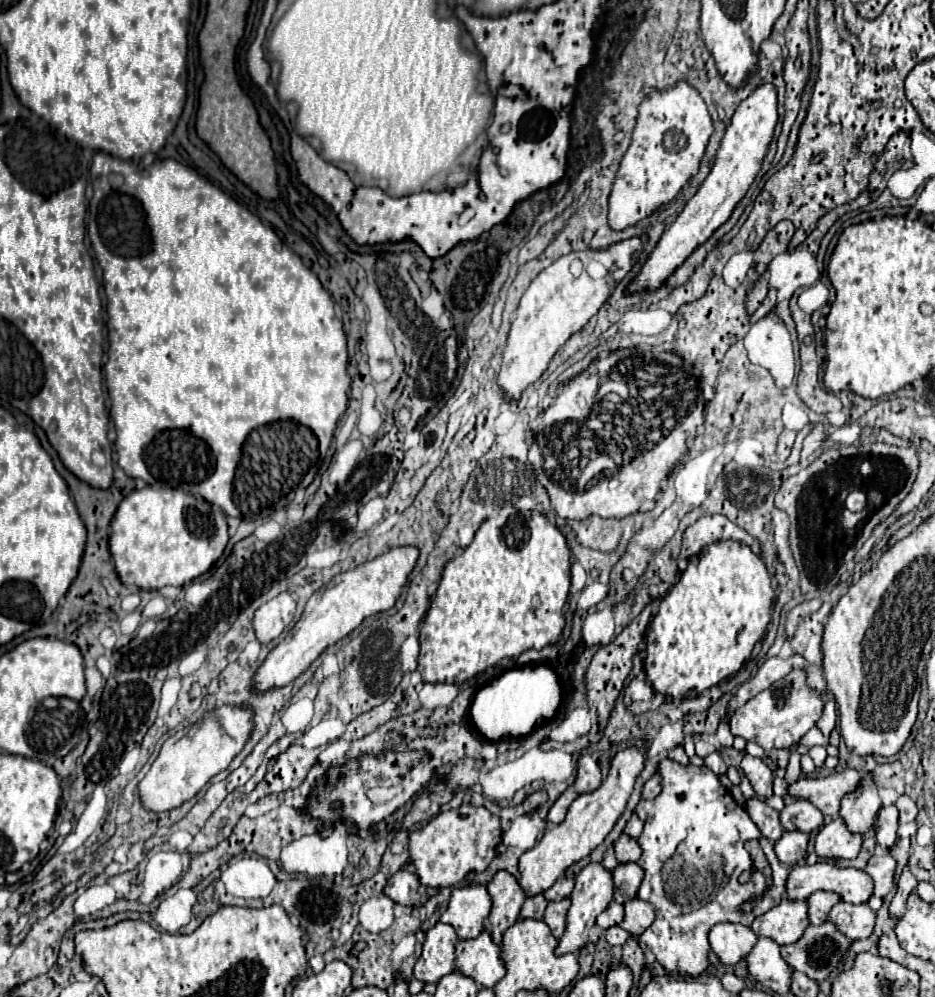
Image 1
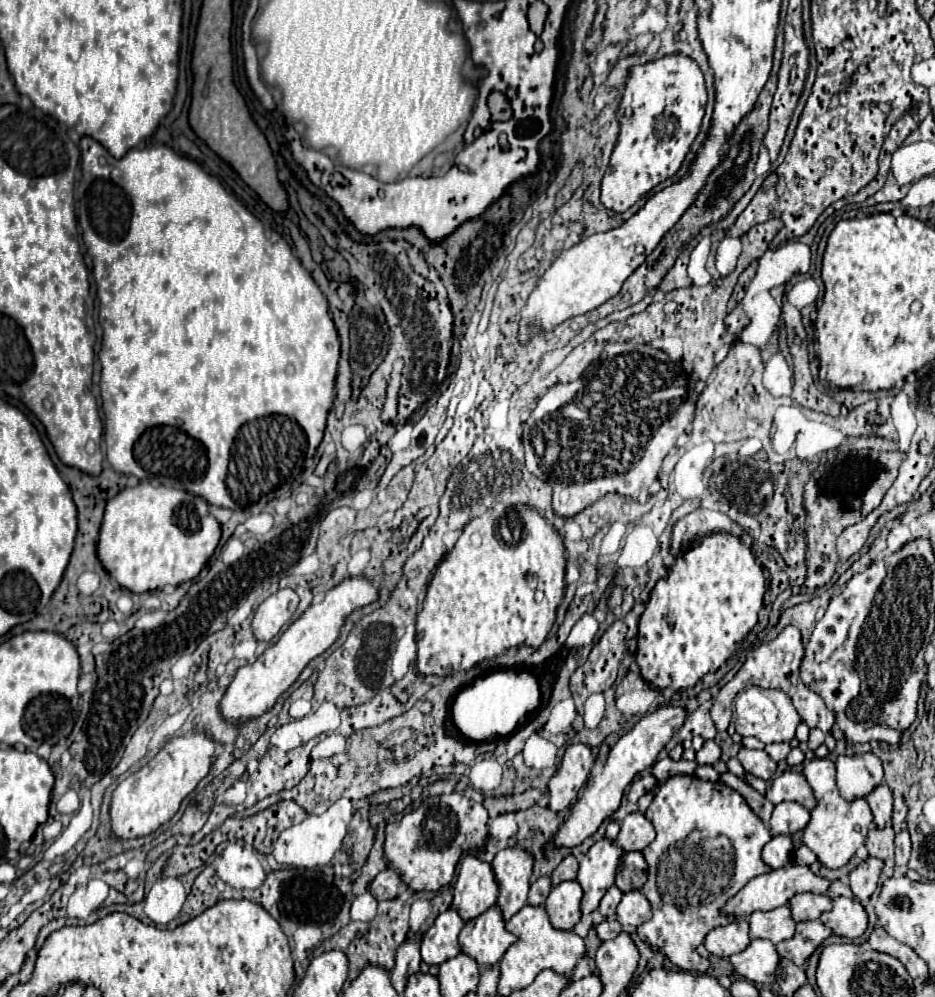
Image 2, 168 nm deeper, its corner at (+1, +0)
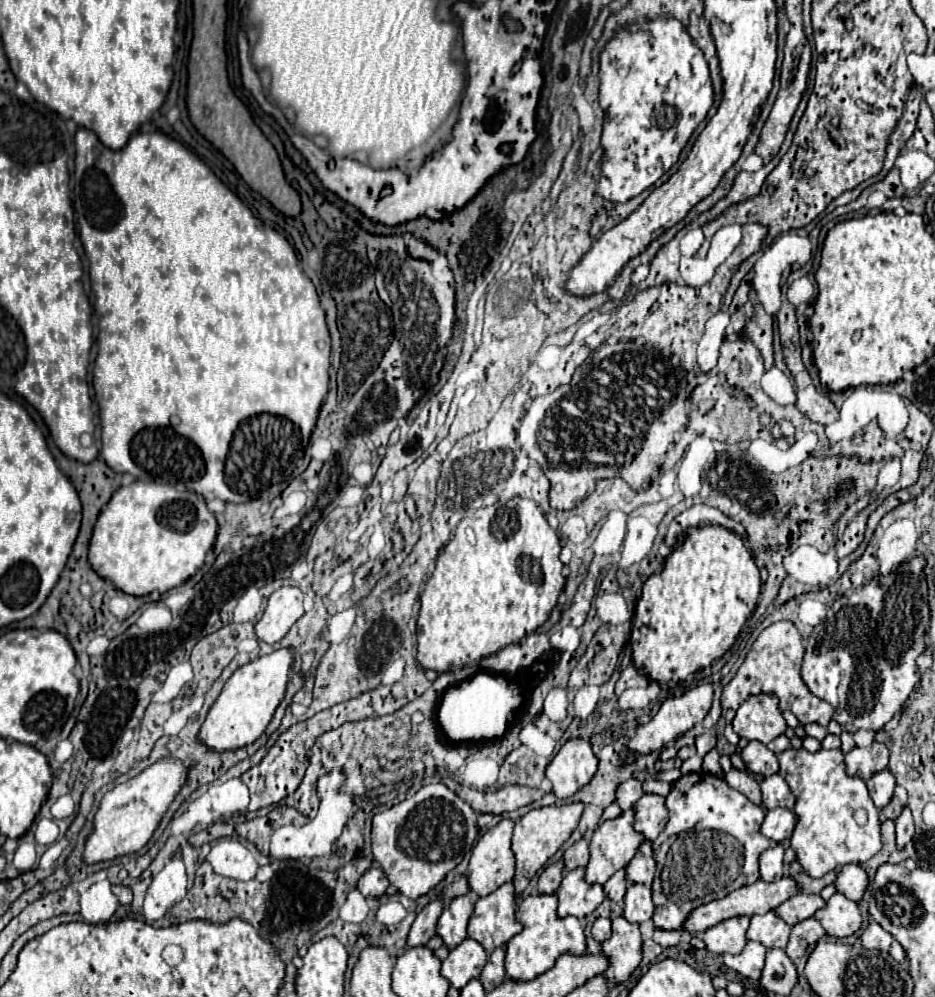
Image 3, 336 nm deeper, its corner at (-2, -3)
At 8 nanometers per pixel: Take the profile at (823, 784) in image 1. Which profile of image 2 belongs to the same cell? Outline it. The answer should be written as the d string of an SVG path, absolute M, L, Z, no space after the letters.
M787 770L771 782L771 788L767 790L767 800L771 800L773 804L793 800L803 804L805 808L815 806L815 794L811 794L811 786L807 786L803 774L795 770Z

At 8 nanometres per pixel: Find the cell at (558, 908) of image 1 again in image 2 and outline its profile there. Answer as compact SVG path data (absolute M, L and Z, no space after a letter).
M575 880L561 882L551 890L545 900L545 910L557 930L573 930L573 926L581 920L581 896L581 886Z

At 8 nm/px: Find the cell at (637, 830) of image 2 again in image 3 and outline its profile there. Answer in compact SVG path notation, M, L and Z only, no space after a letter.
M644 793L638 799L638 807L636 807L636 821L634 827L636 831L640 831L644 835L644 839L654 841L662 829L666 827L668 821L668 809L664 805L664 797L662 795L654 795L654 793Z

